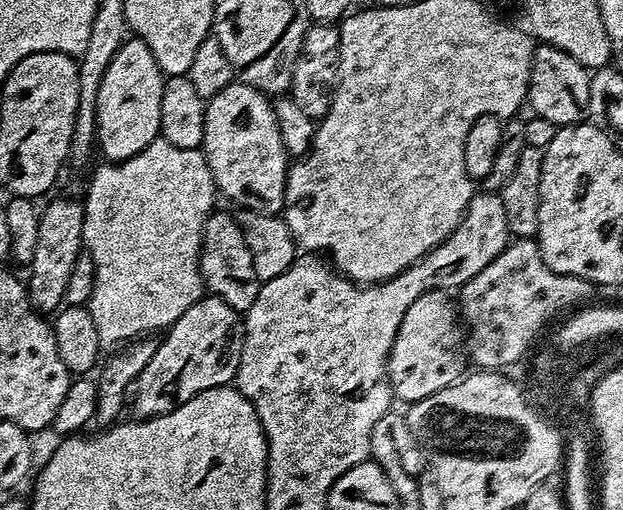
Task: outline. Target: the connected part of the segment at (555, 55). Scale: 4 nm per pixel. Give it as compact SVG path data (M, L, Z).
M540 44L533 55L527 101L535 108L532 109L534 116L549 119L557 127L578 125L588 120L590 82L591 73L573 55L552 45Z

